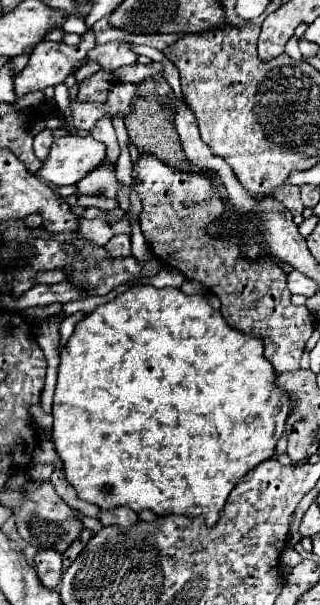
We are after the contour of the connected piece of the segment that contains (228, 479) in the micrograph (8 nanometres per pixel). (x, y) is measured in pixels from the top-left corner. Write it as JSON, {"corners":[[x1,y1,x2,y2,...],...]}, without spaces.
{"corners":[[134,286,114,300,100,304,84,320,76,324,66,348,60,352,58,384,54,392,54,446,64,462,66,480,76,488,78,496,102,510,112,510,116,506,128,506,132,510,150,508,154,514,186,514,204,516,206,524,216,524,220,510,230,494,230,490,240,482,240,478,258,466,260,462,274,456,276,444,284,432,286,418,290,414,288,394,276,386,276,372,272,364,264,358,264,342,256,336,234,330,226,324,220,310,214,310,208,300,200,294,186,296,178,288,154,288,154,286]]}

